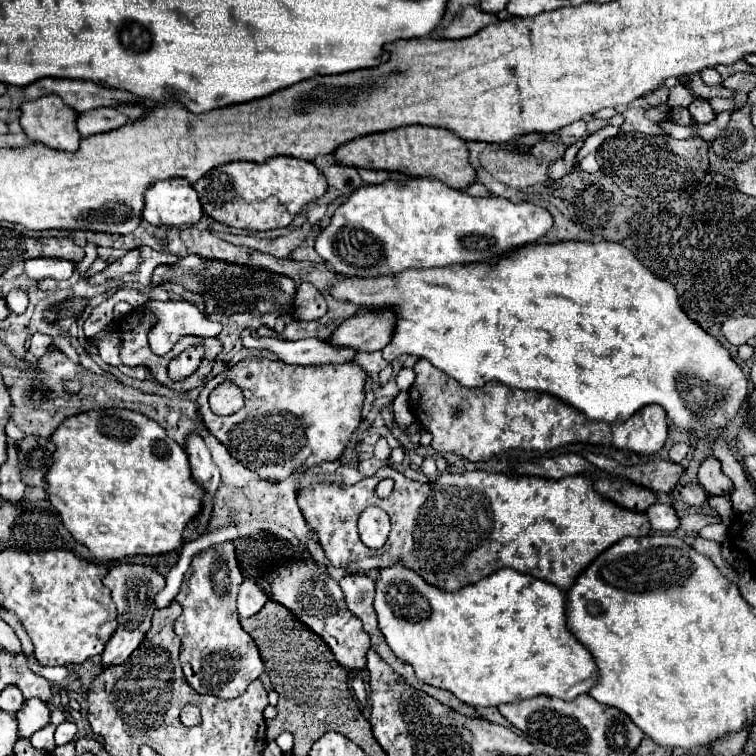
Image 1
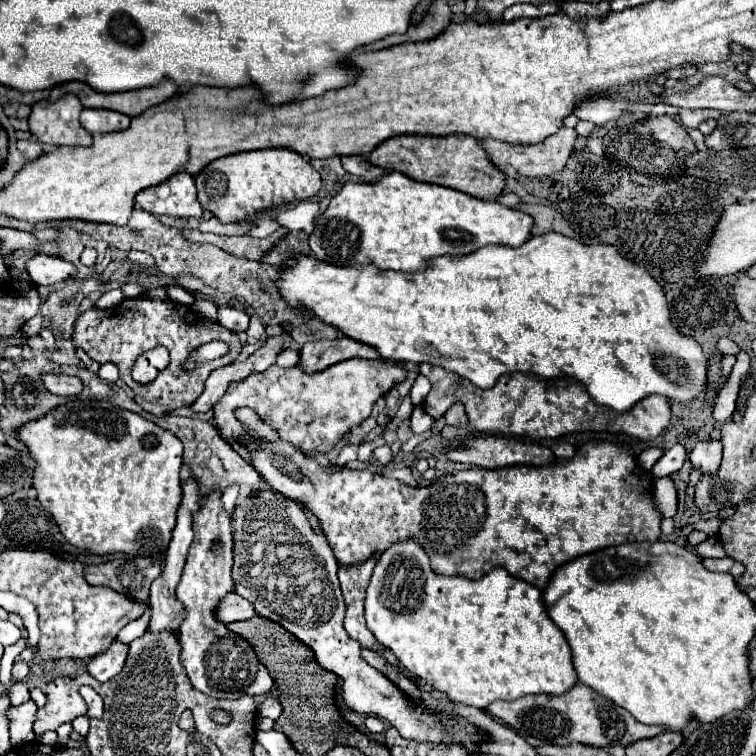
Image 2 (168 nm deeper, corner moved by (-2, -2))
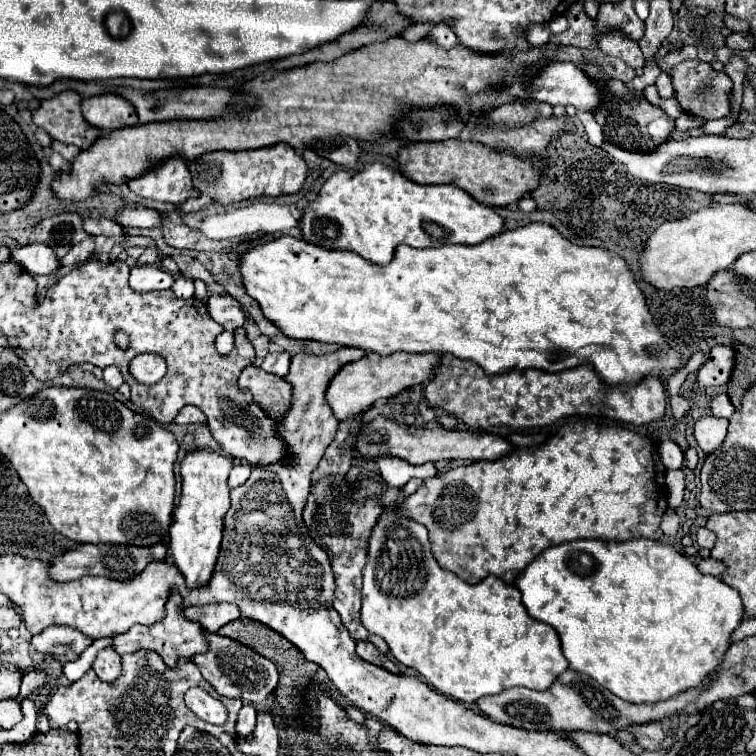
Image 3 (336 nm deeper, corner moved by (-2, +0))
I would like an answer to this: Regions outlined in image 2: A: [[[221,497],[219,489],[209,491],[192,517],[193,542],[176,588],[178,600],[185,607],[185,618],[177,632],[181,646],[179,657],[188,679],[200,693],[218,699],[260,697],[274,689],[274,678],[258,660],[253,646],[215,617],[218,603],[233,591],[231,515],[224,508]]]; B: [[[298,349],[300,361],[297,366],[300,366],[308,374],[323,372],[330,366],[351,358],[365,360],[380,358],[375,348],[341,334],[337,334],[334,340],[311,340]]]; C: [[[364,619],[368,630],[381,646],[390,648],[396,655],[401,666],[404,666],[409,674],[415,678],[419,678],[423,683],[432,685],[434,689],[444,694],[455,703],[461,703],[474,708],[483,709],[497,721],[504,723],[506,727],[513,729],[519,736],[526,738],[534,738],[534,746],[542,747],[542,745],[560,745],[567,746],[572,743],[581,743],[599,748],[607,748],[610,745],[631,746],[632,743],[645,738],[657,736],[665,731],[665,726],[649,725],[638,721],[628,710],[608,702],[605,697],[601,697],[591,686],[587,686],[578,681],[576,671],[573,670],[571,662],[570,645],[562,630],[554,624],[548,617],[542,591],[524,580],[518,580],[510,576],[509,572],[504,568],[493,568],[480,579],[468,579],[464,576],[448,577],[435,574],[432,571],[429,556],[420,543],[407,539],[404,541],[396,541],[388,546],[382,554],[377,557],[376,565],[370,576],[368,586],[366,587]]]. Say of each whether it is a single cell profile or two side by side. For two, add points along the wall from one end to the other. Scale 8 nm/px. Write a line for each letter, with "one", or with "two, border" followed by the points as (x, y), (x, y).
A: one
B: one
C: two, border (577, 681), (563, 693), (538, 693), (511, 700), (497, 699), (483, 709)

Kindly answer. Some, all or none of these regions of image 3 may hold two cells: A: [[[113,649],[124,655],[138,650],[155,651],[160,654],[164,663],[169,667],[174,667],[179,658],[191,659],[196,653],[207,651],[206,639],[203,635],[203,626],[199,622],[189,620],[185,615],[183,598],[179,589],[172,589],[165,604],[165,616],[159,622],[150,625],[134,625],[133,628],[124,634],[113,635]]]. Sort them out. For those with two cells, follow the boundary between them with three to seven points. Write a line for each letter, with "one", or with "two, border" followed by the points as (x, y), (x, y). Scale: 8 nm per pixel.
A: one

